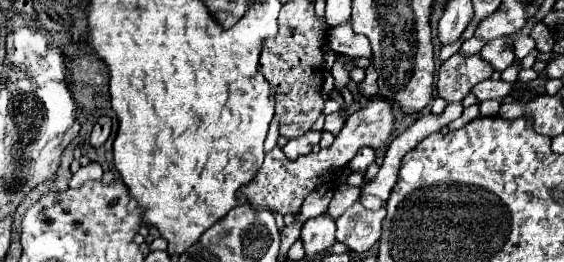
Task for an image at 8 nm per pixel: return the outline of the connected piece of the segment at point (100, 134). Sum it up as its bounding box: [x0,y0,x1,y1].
[90,116,112,148]

